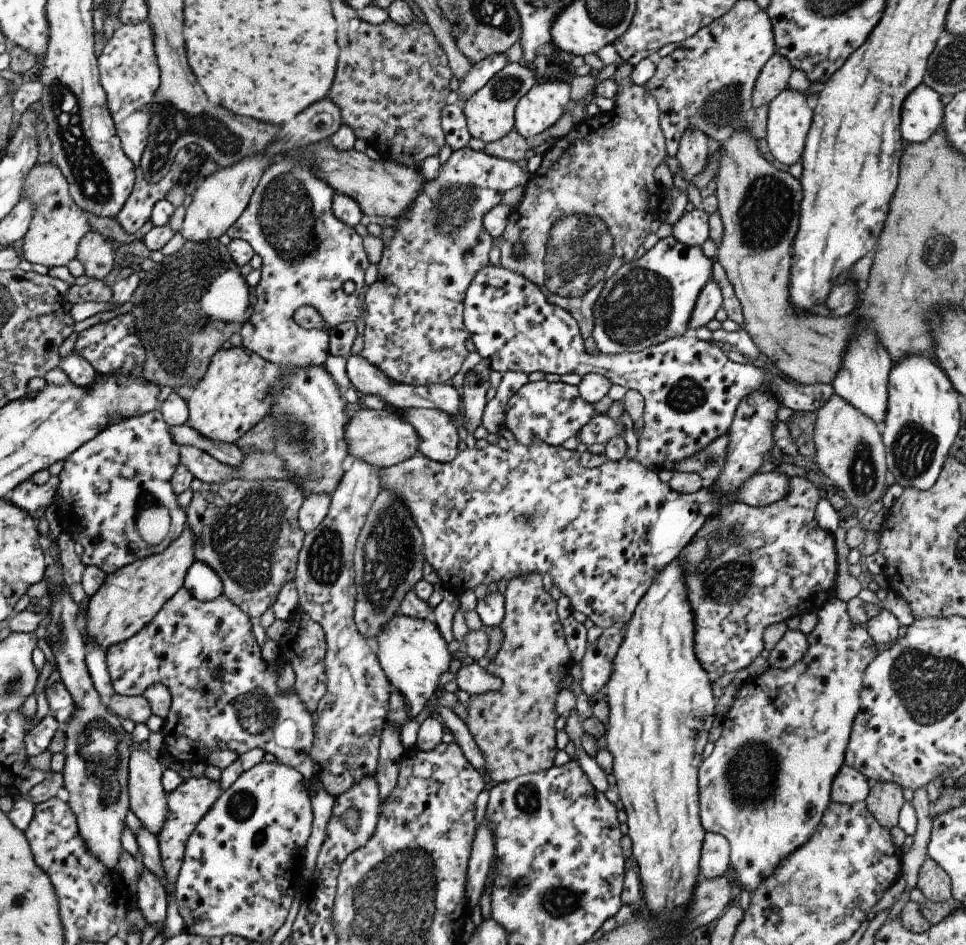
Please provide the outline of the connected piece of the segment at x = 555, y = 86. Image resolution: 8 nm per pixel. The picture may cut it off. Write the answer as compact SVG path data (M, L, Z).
M545 79L519 98L514 108L514 128L519 136L529 139L555 124L569 110L569 84L562 80Z

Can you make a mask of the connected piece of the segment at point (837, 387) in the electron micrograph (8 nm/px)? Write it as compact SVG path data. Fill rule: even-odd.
M855 328L855 338L851 338L847 352L843 352L841 368L837 370L830 385L841 400L849 402L855 410L876 423L885 418L885 410L887 410L889 370L891 370L891 362L887 350L875 342L875 334L865 332L863 328Z

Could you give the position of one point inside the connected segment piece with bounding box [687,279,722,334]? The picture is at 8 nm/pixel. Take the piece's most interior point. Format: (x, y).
(709, 300)

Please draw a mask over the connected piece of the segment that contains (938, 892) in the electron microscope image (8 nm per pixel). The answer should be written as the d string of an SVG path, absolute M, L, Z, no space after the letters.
M927 857L919 867L916 876L918 888L926 900L931 902L950 901L950 880L945 871Z

